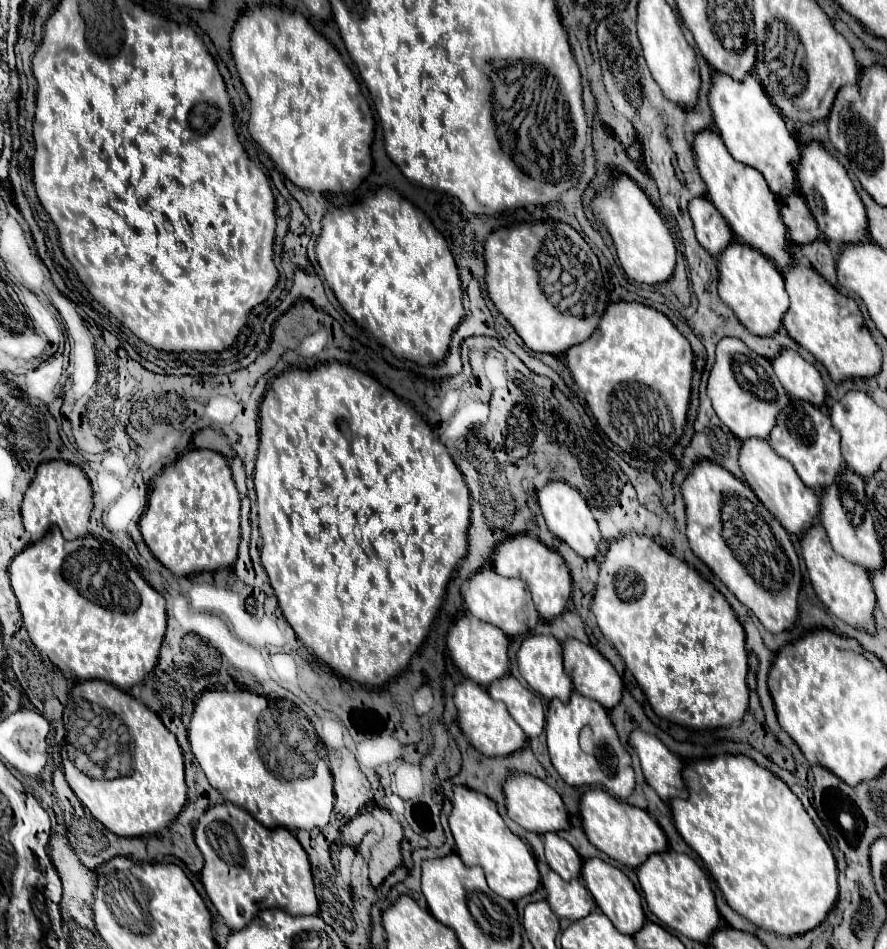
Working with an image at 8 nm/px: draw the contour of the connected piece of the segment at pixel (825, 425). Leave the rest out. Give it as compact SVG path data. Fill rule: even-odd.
M790 400L790 404L778 414L778 422L768 438L768 444L794 466L796 474L808 488L828 488L842 472L840 434L832 426L828 414L808 402Z

